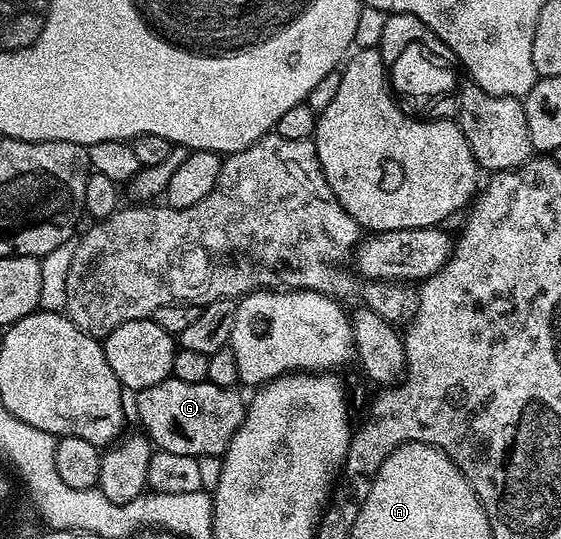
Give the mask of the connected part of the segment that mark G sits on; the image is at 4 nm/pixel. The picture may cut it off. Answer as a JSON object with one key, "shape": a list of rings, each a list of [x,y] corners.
{"shape":[[[167,377],[162,383],[154,383],[154,387],[146,387],[135,394],[139,428],[156,449],[197,459],[219,458],[244,421],[246,401],[236,392],[235,388],[218,387],[208,380],[182,383],[182,379]]]}

